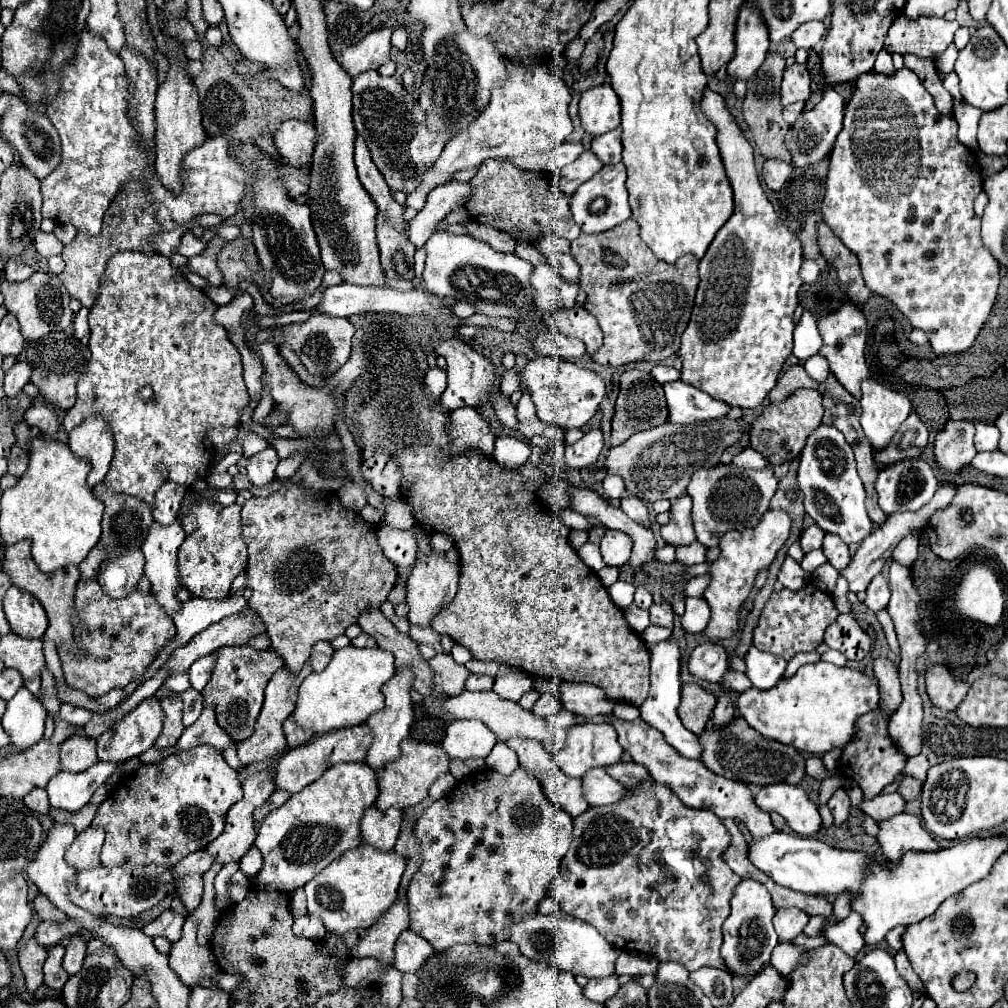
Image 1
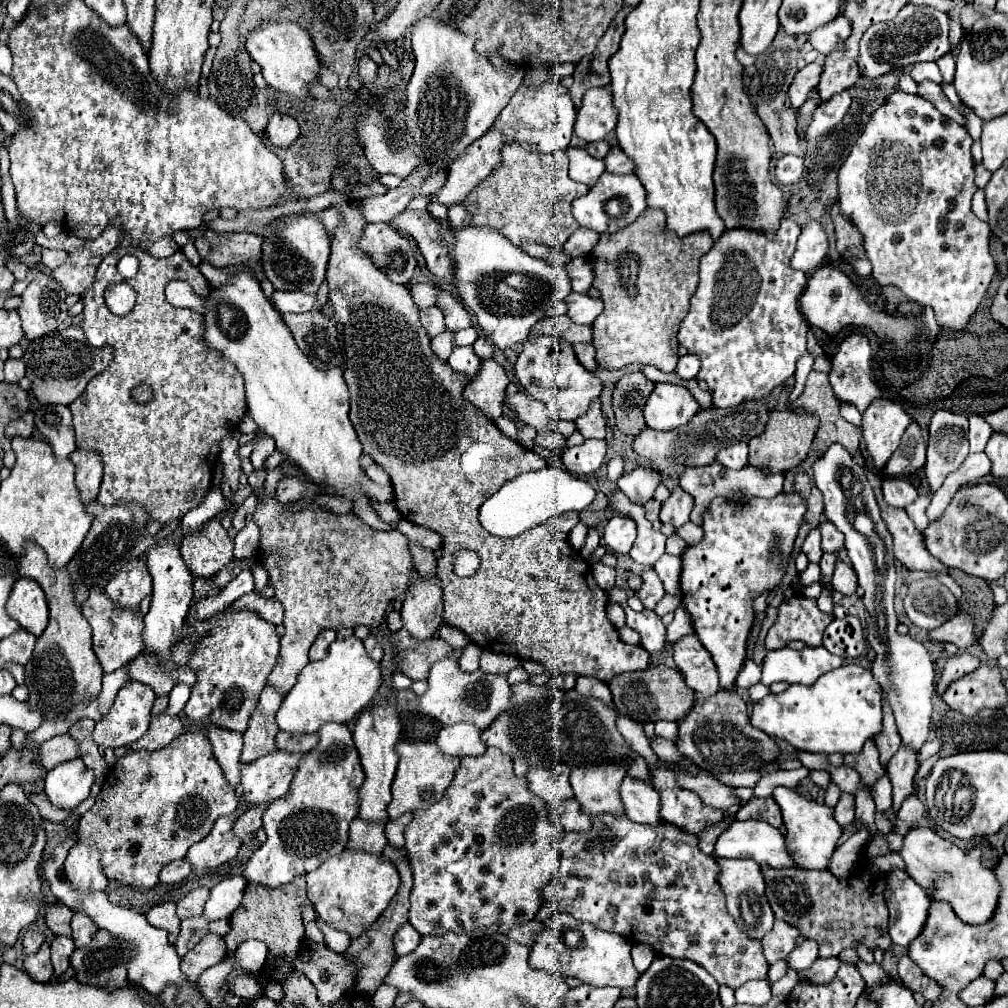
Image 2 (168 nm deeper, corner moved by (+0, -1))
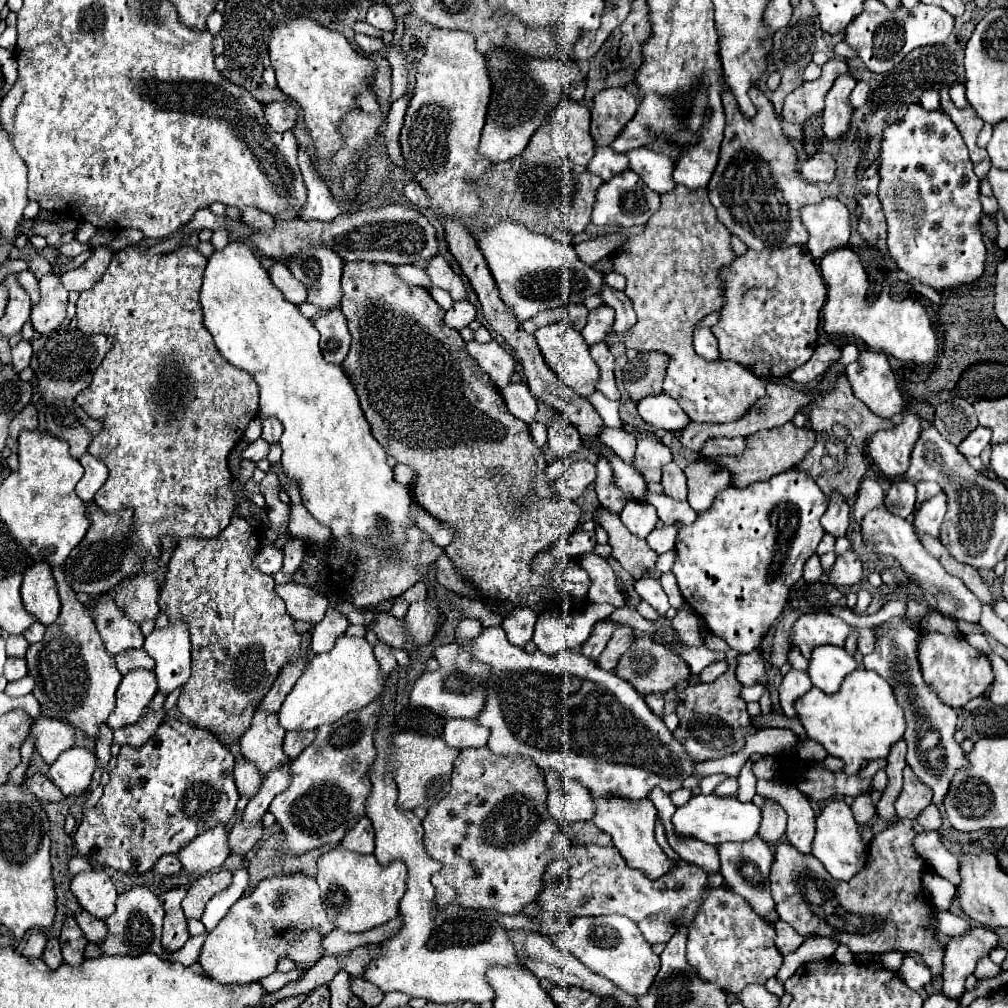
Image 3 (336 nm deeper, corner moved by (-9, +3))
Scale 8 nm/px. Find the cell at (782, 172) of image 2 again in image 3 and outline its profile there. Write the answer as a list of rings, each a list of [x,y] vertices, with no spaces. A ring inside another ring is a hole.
[[[816,152],[800,162],[800,176],[812,184],[832,182],[836,176],[836,164],[828,154]]]

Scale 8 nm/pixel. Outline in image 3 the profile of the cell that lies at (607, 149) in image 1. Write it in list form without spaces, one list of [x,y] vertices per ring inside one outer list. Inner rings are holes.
[[[648,148],[628,150],[626,156],[630,162],[630,170],[638,172],[642,180],[646,180],[646,184],[654,188],[658,194],[666,192],[668,188],[674,188],[674,180],[670,176],[670,172],[674,170],[674,164],[670,164],[670,156],[658,154]]]

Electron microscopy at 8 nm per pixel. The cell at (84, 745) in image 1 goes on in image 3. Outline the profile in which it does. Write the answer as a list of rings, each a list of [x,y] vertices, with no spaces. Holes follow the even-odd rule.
[[[40,716],[38,720],[34,720],[32,736],[34,736],[38,754],[42,756],[42,760],[48,766],[54,764],[54,760],[62,752],[66,752],[68,748],[72,748],[76,744],[74,728],[70,724],[64,724],[60,720],[50,720],[46,716]]]

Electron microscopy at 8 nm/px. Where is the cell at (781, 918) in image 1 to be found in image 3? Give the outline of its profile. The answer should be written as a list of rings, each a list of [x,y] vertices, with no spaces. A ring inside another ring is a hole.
[[[776,920],[774,930],[776,930],[776,946],[782,954],[798,950],[798,946],[804,942],[804,936],[794,932],[794,928],[790,928],[790,924],[786,924],[784,920]]]

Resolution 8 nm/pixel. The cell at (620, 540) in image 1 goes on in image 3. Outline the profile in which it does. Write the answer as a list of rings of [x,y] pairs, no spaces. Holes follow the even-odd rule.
[[[628,502],[624,510],[620,512],[622,524],[628,528],[630,534],[638,538],[646,538],[658,522],[656,508],[652,504],[640,504],[640,502]]]

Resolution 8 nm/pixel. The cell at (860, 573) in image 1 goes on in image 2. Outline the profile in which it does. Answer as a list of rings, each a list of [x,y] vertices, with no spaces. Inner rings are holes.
[[[837,560],[831,584],[833,584],[833,588],[835,588],[837,592],[841,592],[843,596],[853,594],[853,592],[857,590],[857,574],[853,572],[853,566],[845,564],[843,560]]]

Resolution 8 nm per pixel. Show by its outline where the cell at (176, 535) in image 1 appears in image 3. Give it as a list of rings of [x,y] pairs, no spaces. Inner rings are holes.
[[[174,620],[164,628],[154,628],[150,636],[146,636],[144,650],[156,662],[156,678],[158,688],[166,694],[186,684],[190,678],[190,634],[188,624],[184,620]]]

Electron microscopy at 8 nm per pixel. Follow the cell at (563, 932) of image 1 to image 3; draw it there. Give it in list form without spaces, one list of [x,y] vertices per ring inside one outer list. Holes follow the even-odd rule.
[[[618,914],[600,918],[574,918],[560,934],[552,938],[552,942],[558,950],[570,952],[576,956],[576,960],[586,964],[586,968],[612,980],[620,990],[632,996],[646,994],[660,968],[660,958],[652,952],[640,928],[632,920],[626,920],[626,916]]]

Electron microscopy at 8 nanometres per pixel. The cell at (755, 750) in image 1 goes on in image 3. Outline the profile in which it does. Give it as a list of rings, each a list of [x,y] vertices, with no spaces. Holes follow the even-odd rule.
[[[702,626],[704,634],[706,634],[706,646],[710,646],[710,650],[716,652],[724,652],[726,654],[726,662],[728,662],[728,670],[714,682],[690,682],[688,686],[684,686],[678,692],[678,704],[676,704],[676,714],[680,718],[678,728],[672,732],[674,738],[684,746],[686,756],[690,756],[694,762],[704,762],[704,760],[716,760],[722,758],[726,754],[734,754],[738,750],[744,748],[746,744],[746,734],[754,734],[758,732],[752,724],[750,714],[746,712],[746,702],[740,696],[742,692],[742,682],[736,678],[736,656],[738,652],[732,650],[724,640],[720,640],[718,636],[710,634],[706,626]]]

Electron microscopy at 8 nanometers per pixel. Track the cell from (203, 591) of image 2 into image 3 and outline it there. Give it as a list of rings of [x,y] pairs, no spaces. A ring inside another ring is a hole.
[[[234,516],[228,528],[218,538],[196,538],[180,540],[174,556],[168,564],[166,582],[160,590],[158,604],[170,620],[182,616],[190,628],[192,642],[192,676],[182,688],[178,698],[178,710],[188,720],[206,728],[216,736],[228,740],[240,740],[250,728],[252,716],[260,706],[262,698],[268,694],[278,670],[298,656],[300,634],[294,632],[294,620],[286,614],[286,608],[278,596],[274,596],[274,580],[254,568],[254,556],[260,550],[260,532],[252,528],[244,518]]]

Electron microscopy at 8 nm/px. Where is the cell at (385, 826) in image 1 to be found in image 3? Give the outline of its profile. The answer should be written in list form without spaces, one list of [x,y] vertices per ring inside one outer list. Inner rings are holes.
[[[364,816],[358,820],[358,824],[344,836],[342,848],[358,852],[358,854],[372,854],[374,852],[374,828],[372,822]]]

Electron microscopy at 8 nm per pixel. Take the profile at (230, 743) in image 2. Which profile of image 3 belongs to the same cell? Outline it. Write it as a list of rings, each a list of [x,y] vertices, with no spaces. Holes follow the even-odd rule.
[[[238,758],[236,760],[236,768],[234,768],[234,780],[236,780],[236,786],[238,786],[238,792],[240,796],[254,796],[254,792],[258,790],[258,784],[262,782],[262,774],[258,772],[258,768],[246,760],[246,758]]]

